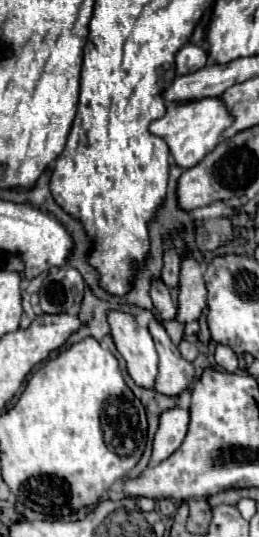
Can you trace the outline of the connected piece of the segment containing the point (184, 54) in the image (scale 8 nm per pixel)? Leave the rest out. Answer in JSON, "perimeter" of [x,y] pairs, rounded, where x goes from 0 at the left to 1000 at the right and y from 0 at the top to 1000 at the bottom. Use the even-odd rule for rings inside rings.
{"perimeter":[[[718,82],[680,101],[680,142],[710,142],[726,134],[757,134],[795,115],[803,115],[803,101],[780,89],[764,89],[749,82]]]}

